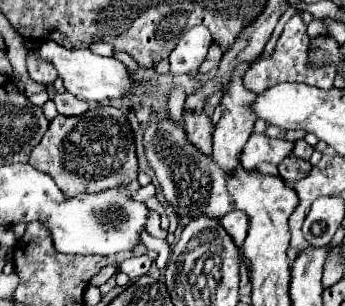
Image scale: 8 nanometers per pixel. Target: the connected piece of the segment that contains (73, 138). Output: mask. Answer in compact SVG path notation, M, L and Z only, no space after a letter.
M112 107L88 109L84 115L66 117L58 115L50 121L50 127L38 147L30 155L30 165L48 173L66 195L78 195L82 191L100 191L106 187L118 187L136 179L138 157L134 131L126 115Z

